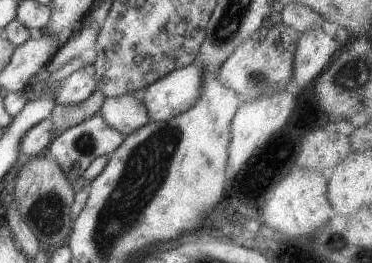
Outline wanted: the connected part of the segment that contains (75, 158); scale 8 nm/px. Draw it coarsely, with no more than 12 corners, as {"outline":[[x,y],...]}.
{"outline":[[98,114],[67,128],[45,153],[71,182],[125,138]]}

